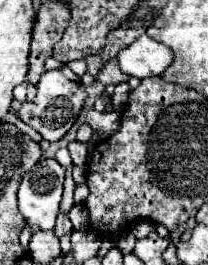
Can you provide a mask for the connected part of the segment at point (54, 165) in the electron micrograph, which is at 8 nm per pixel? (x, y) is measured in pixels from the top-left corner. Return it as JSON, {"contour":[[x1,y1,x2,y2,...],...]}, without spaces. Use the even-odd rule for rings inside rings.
{"contour":[[40,159,24,177,18,189,22,217,40,229,54,229,62,201,64,167,56,159]]}

